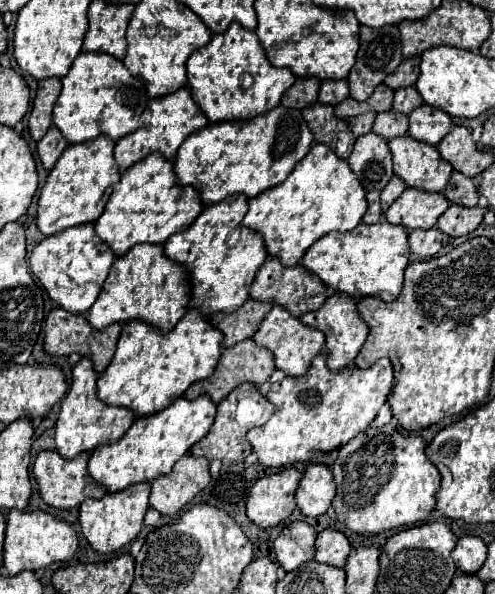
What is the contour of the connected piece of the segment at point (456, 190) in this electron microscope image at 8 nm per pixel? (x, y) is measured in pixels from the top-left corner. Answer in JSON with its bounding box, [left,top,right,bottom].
[443,173,479,207]

